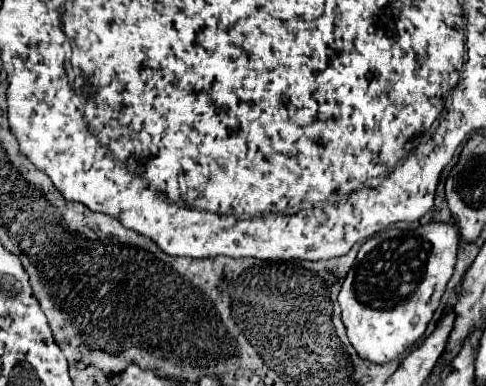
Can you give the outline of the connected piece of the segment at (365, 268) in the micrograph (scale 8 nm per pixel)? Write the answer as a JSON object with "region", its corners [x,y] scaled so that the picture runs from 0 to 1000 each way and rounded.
{"region":[[[877,580],[844,596],[798,591],[745,632],[695,762],[704,834],[741,927],[794,943],[868,876],[934,710],[942,627],[934,580]]]}

